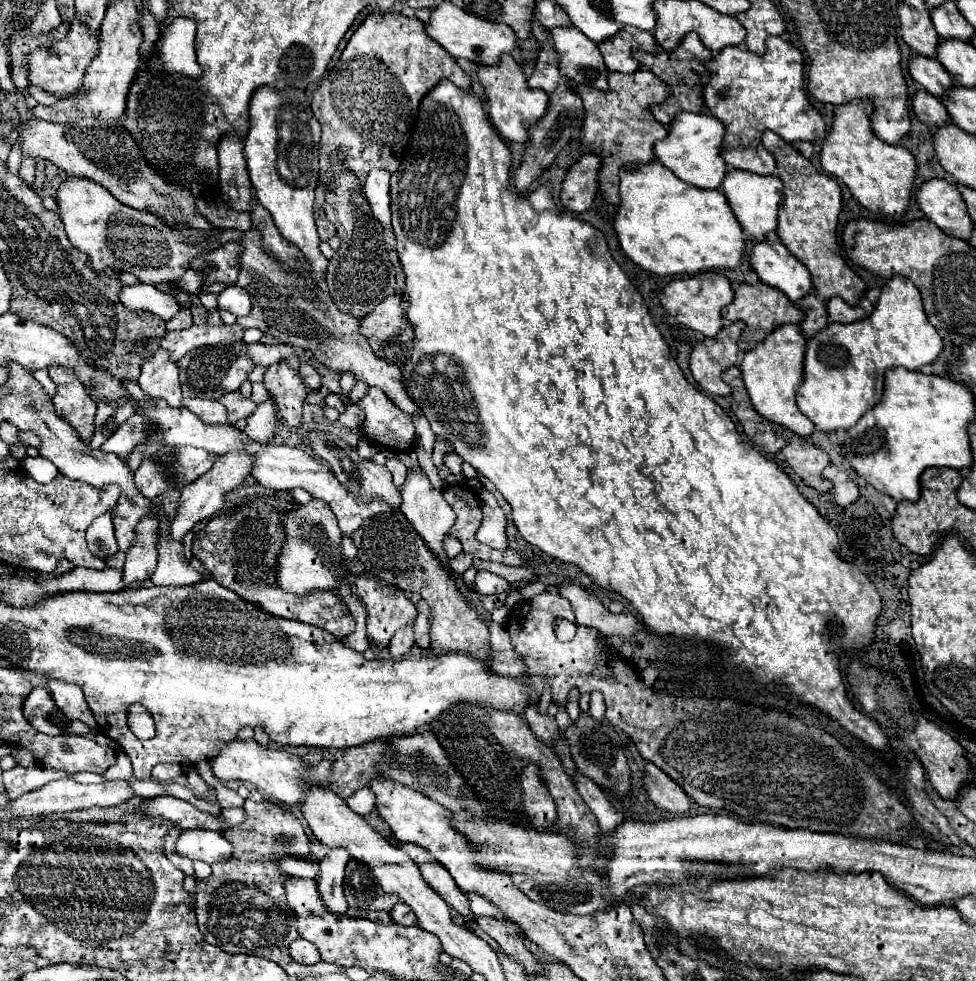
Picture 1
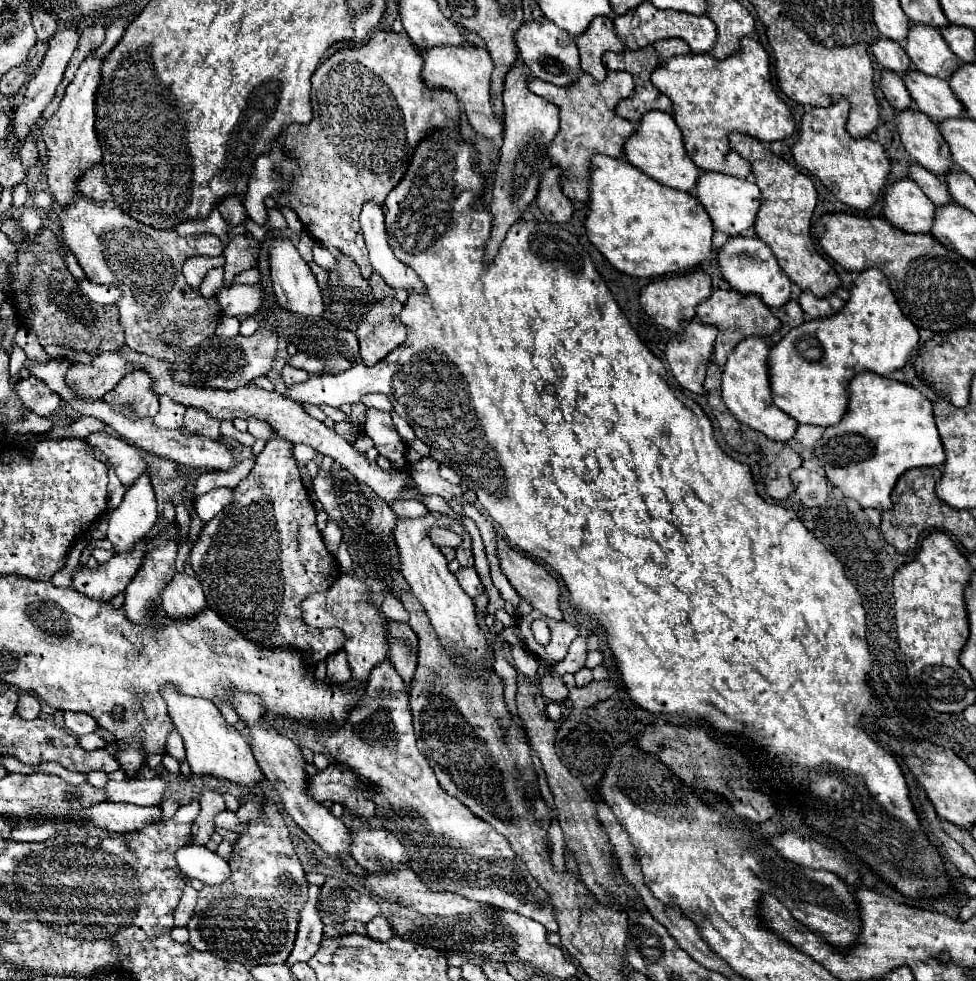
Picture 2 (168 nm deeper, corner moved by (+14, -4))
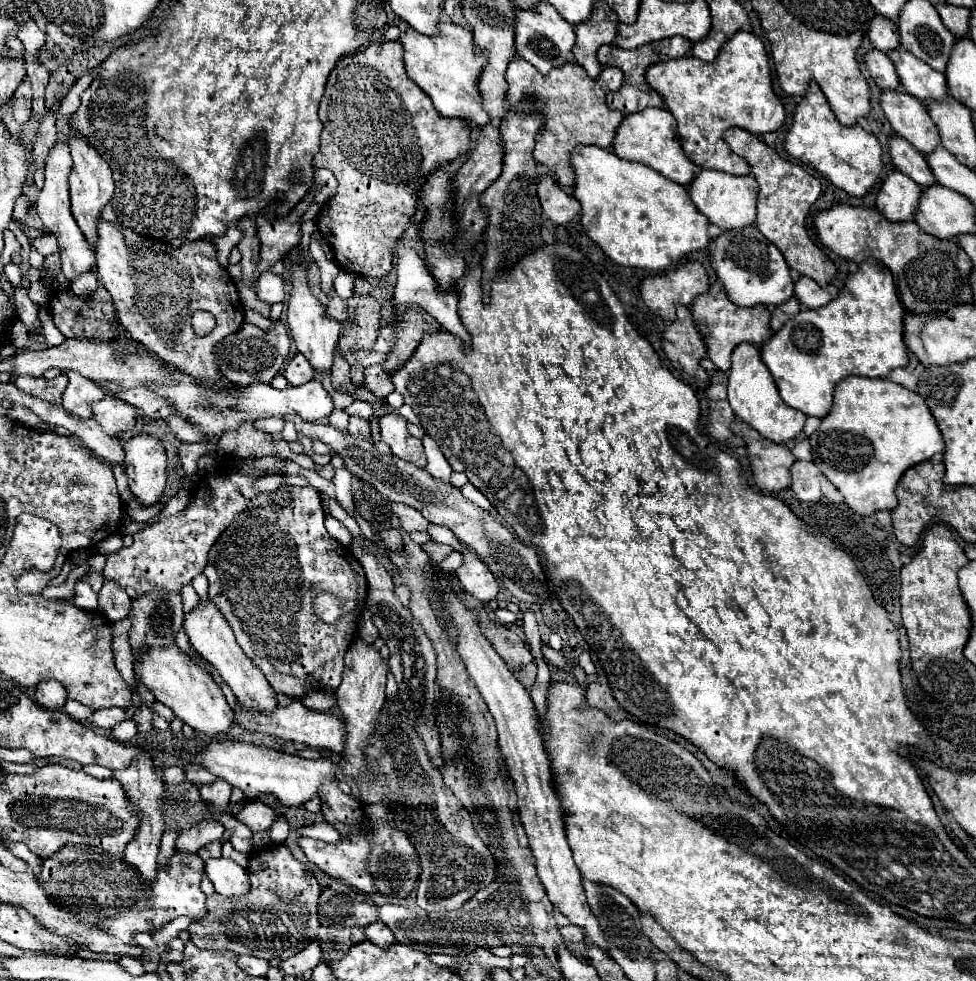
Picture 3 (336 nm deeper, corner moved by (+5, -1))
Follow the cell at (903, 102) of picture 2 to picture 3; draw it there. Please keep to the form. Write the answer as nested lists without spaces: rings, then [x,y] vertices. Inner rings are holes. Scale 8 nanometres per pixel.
[[[869,50],[865,56],[865,66],[871,74],[871,78],[875,80],[875,84],[883,90],[897,90],[899,88],[899,78],[897,78],[897,72],[895,72],[895,66],[893,62],[887,58],[885,52],[881,50]]]

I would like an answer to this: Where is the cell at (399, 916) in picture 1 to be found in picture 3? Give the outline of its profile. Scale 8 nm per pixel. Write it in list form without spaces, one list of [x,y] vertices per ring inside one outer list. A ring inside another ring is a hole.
[[[379,920],[365,928],[365,938],[369,942],[375,942],[375,946],[379,946],[379,948],[387,948],[387,946],[395,944],[393,932],[383,922],[379,922]]]

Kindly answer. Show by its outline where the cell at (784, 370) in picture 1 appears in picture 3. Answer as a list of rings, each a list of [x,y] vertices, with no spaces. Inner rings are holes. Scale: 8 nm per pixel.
[[[739,344],[731,354],[727,398],[729,398],[729,404],[737,418],[747,422],[763,438],[767,438],[775,444],[783,444],[783,442],[797,438],[807,420],[807,416],[803,412],[797,412],[797,410],[785,406],[785,402],[779,398],[779,390],[775,390],[775,380],[771,378],[771,372],[763,364],[759,348],[753,344]]]

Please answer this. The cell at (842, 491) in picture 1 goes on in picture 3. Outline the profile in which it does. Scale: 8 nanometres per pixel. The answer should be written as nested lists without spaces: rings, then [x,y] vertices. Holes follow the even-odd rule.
[[[797,460],[791,466],[791,490],[803,502],[817,502],[821,498],[821,470],[813,462]]]

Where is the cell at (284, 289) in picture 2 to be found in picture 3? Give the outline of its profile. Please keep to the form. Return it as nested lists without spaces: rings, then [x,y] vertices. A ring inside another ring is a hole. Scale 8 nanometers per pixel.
[[[303,266],[293,268],[293,290],[291,290],[289,306],[287,306],[287,322],[289,322],[289,330],[297,350],[307,358],[313,370],[329,372],[341,326],[337,320],[331,320],[325,316],[325,306],[313,296],[313,292],[307,286],[307,270]]]

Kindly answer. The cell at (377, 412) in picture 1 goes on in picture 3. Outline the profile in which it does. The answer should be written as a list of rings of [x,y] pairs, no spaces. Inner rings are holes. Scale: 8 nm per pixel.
[[[385,414],[379,422],[381,426],[381,440],[385,444],[389,444],[393,456],[407,460],[415,466],[425,468],[427,466],[427,458],[423,452],[423,444],[419,438],[413,438],[407,428],[405,428],[407,420],[403,416],[397,414]]]

